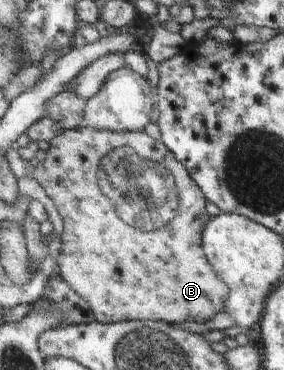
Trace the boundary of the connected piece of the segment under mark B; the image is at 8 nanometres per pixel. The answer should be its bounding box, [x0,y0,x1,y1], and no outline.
[31,129,227,325]

